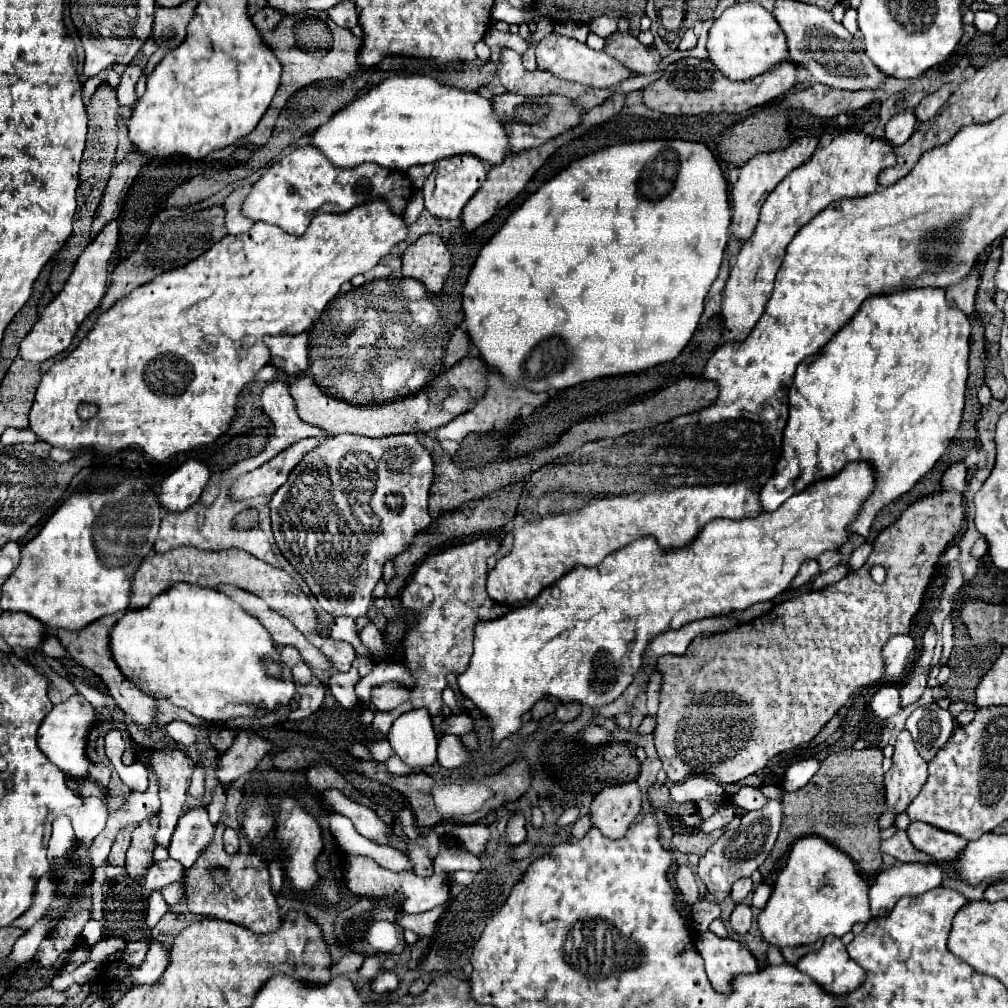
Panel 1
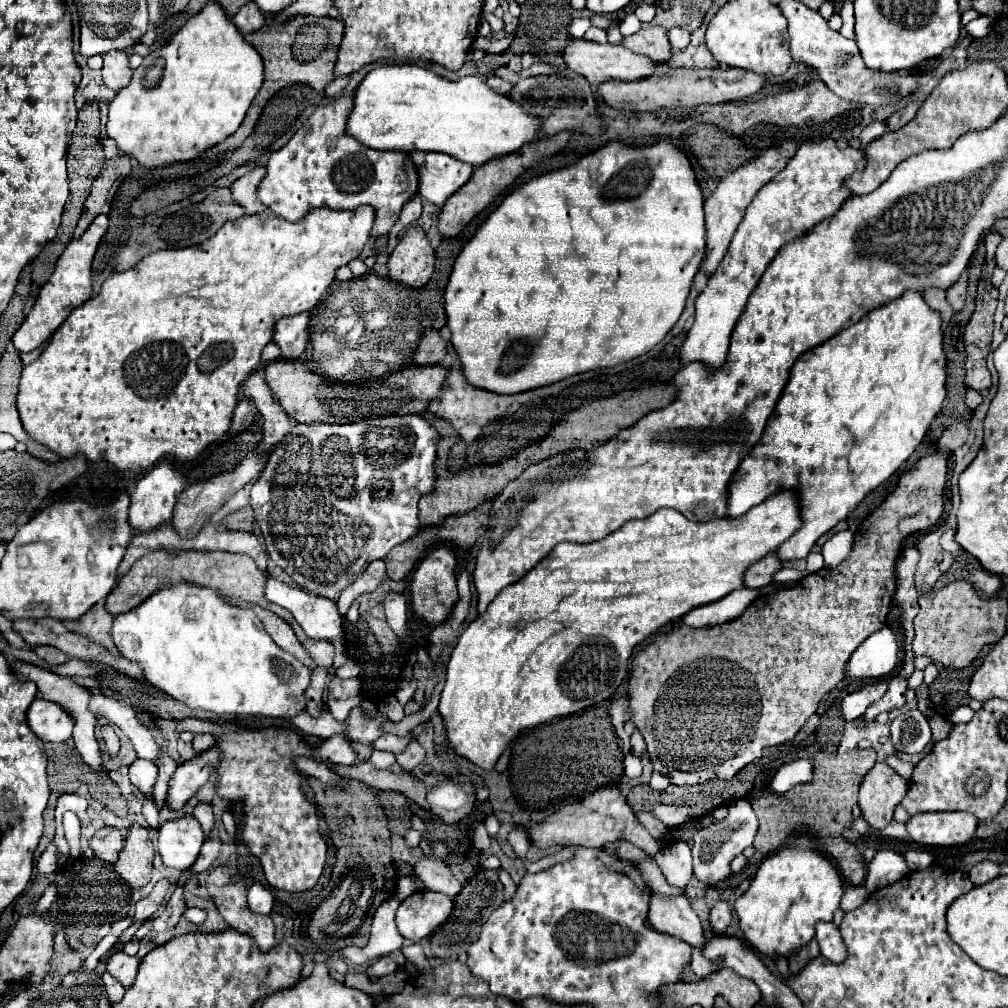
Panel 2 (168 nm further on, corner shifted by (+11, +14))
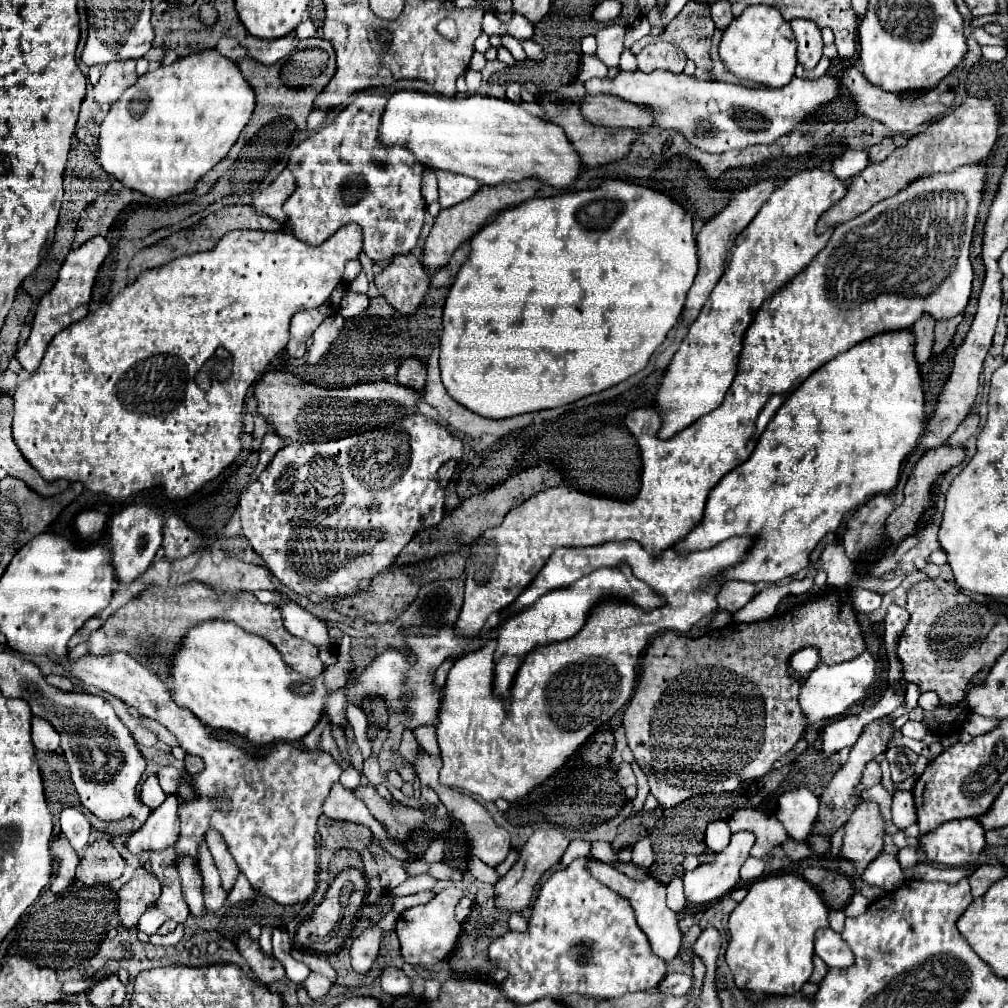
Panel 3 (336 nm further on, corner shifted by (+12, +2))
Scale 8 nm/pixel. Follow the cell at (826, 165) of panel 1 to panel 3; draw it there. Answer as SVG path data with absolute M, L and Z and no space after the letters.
M801 170L771 194L751 224L737 236L717 288L691 324L657 392L657 408L663 412L659 438L671 438L723 402L737 372L741 338L751 324L751 312L757 312L769 294L799 274L827 244L833 230L817 234L817 220L845 194L847 182L839 180L831 170Z

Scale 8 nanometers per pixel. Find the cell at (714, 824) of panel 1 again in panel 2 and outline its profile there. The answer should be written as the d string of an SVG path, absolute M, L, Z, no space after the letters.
M660 804L660 806L656 806L656 808L652 810L652 814L654 814L662 824L666 824L668 828L678 826L678 824L684 824L684 822L690 820L690 810L688 810L686 806L664 806L664 804Z

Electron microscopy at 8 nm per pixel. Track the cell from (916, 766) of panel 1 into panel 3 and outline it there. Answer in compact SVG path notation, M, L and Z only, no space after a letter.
M863 800L845 824L845 838L841 846L841 856L857 862L857 876L863 874L867 864L883 852L885 820L877 802Z

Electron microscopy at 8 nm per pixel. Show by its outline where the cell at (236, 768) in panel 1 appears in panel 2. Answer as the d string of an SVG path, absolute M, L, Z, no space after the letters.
M210 748L208 752L200 754L198 758L192 758L176 768L172 774L172 780L168 782L168 796L166 806L170 810L180 810L200 786L204 786L218 766L218 748Z

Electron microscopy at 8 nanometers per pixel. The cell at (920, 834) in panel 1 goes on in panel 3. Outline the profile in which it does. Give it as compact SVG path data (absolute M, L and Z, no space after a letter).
M953 820L919 836L919 848L929 862L967 866L985 848L985 828L979 820Z

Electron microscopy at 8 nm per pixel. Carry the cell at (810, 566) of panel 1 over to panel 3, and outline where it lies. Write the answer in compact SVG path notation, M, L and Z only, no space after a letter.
M729 580L729 582L723 584L723 588L721 588L719 596L717 596L717 602L719 602L719 608L729 610L729 612L737 612L753 596L755 596L755 584L753 582Z

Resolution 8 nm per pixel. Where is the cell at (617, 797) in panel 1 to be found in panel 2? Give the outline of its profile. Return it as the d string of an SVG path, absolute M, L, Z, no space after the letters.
M618 786L600 788L600 790L592 792L590 796L586 796L580 802L564 804L560 810L556 810L548 818L544 818L542 822L530 826L528 828L528 838L530 838L530 842L538 850L552 848L552 846L588 846L588 848L600 848L600 846L604 846L608 842L618 842L618 840L632 842L634 846L638 846L640 850L644 850L648 856L654 856L660 850L656 838L652 838L648 834L648 830L638 824L636 814L626 804L626 800L620 796Z

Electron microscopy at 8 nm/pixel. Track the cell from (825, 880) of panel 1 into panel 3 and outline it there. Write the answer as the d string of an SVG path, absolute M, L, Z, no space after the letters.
M793 874L757 880L743 902L729 916L731 942L727 964L735 986L761 998L763 994L795 994L813 972L813 938L819 928L829 926L829 906L805 878Z

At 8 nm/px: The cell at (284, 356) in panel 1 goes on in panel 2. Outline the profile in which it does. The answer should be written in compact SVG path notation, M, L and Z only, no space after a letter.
M310 312L296 314L296 316L286 316L276 322L274 330L274 342L280 346L282 356L286 360L296 360L308 344L310 338Z

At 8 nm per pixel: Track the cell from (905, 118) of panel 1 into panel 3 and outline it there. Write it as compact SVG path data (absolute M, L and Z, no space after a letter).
M849 150L833 162L833 174L839 176L841 180L849 180L857 176L867 164L869 164L867 150Z

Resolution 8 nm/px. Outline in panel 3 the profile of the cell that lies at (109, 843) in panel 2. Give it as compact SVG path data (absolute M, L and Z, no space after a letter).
M99 838L93 844L89 844L85 854L81 856L81 862L77 866L77 880L81 880L87 886L109 884L111 880L123 874L123 868L125 860L115 850L111 840Z

